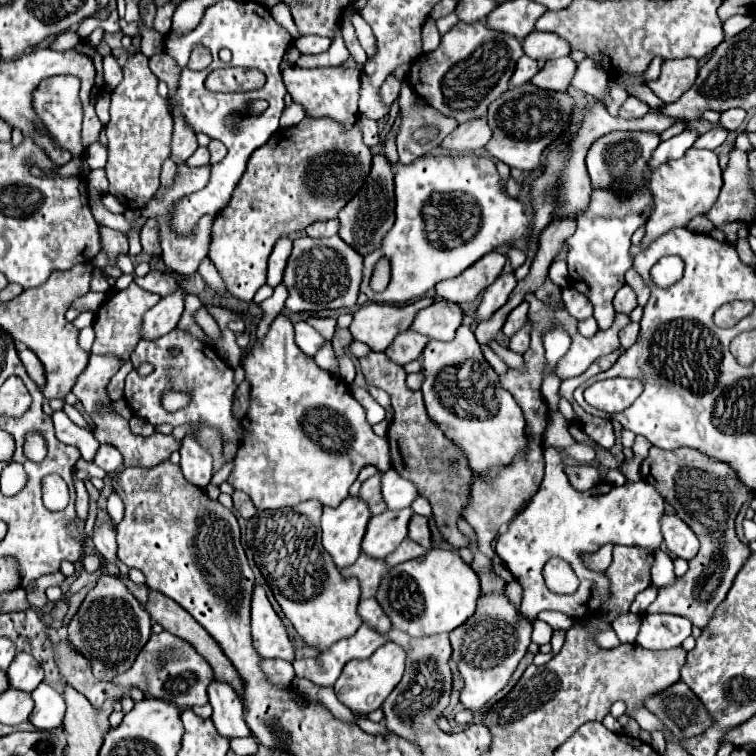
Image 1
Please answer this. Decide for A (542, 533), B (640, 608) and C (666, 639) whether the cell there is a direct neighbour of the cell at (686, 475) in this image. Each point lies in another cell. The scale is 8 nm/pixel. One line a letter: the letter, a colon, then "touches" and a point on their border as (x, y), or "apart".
A: touches (658, 492)
B: touches (653, 601)
C: touches (673, 614)

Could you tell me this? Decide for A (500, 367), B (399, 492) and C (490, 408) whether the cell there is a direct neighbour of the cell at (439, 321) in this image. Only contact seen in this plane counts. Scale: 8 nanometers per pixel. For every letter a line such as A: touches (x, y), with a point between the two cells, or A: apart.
A: apart
B: apart
C: touches (451, 339)

